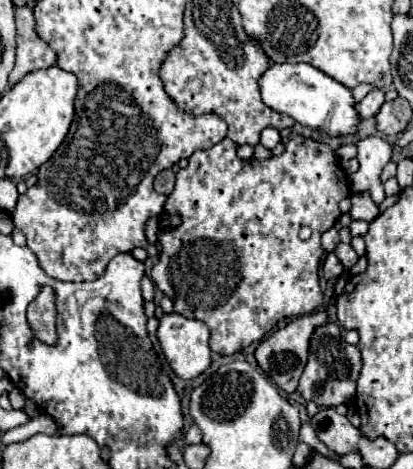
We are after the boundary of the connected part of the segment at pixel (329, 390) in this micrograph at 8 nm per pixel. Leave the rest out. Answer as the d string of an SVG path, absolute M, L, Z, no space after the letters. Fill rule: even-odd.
M325 323L317 327L311 337L309 363L301 375L297 391L305 401L313 401L319 407L337 407L341 403L351 403L355 397L355 387L361 367L363 367L363 357L357 345L345 343L335 323Z

